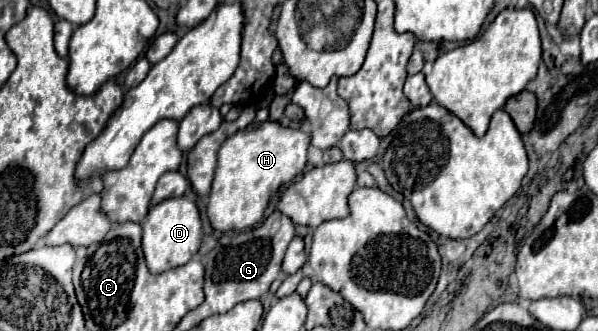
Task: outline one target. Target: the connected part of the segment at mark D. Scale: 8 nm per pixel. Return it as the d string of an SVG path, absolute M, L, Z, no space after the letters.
M187 197L163 199L155 207L151 207L143 223L143 253L145 253L149 271L161 273L161 271L185 265L199 251L201 237L203 237L201 215L195 201Z

